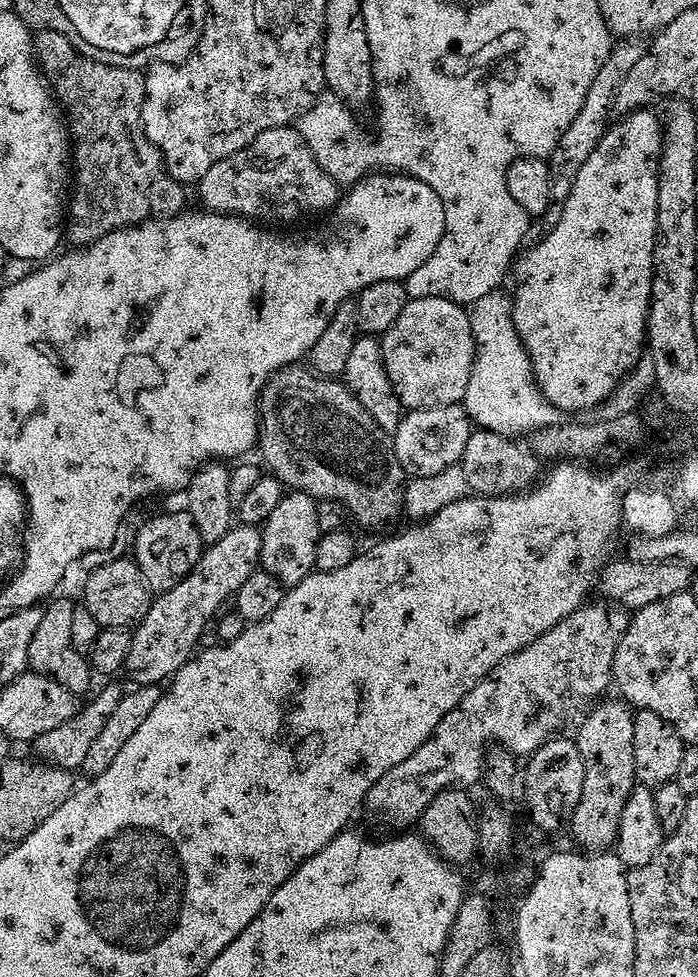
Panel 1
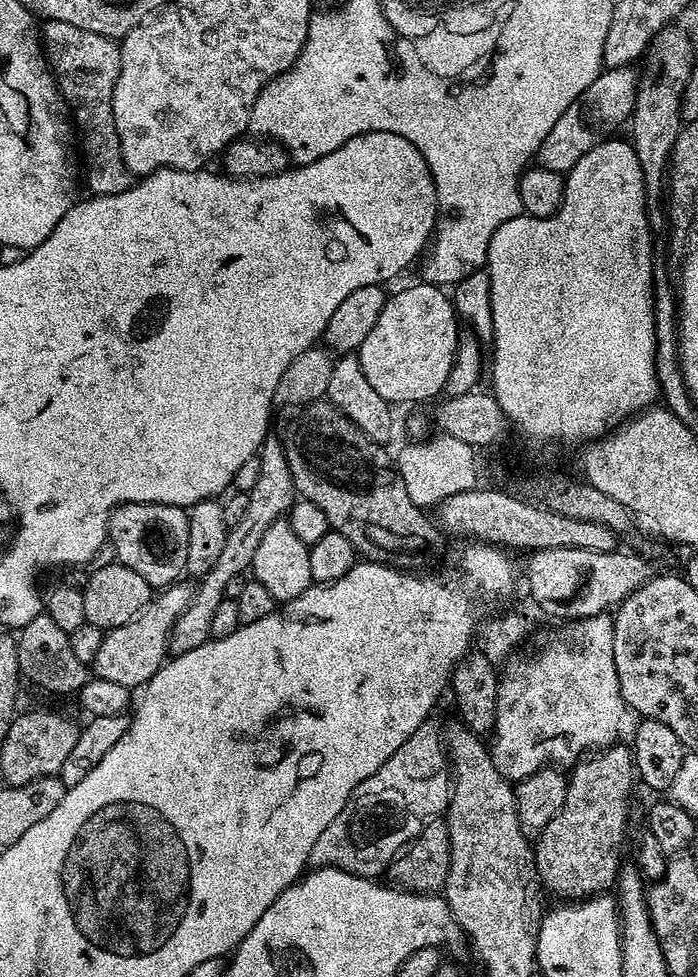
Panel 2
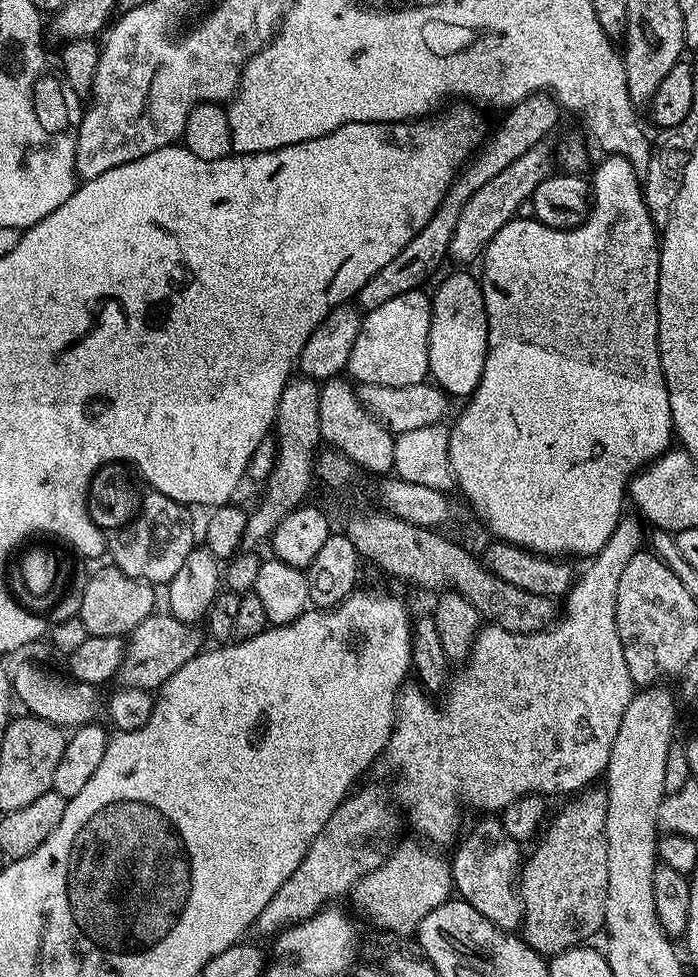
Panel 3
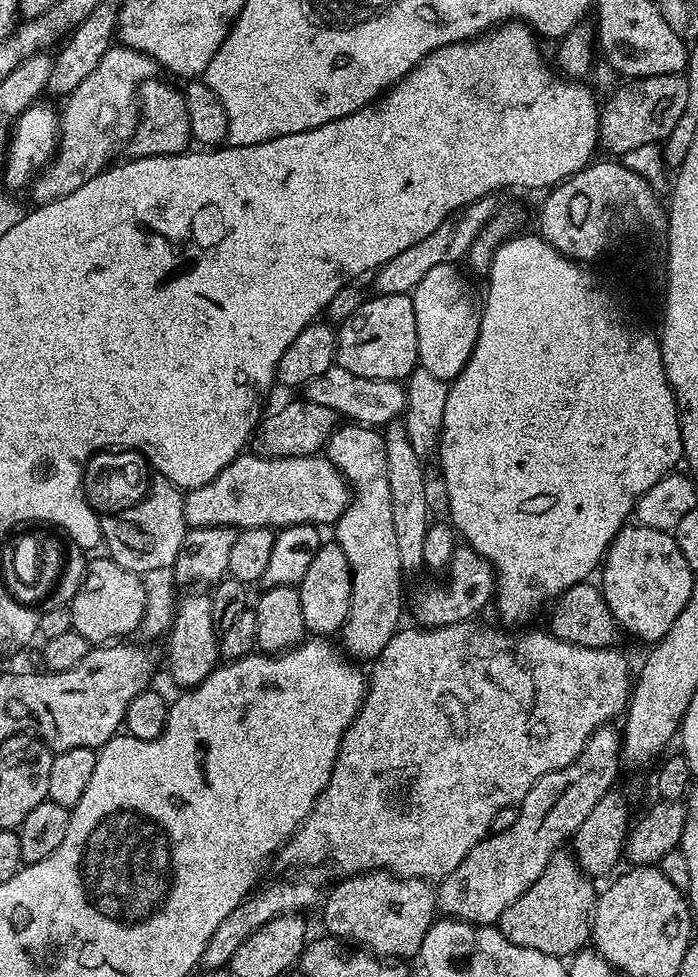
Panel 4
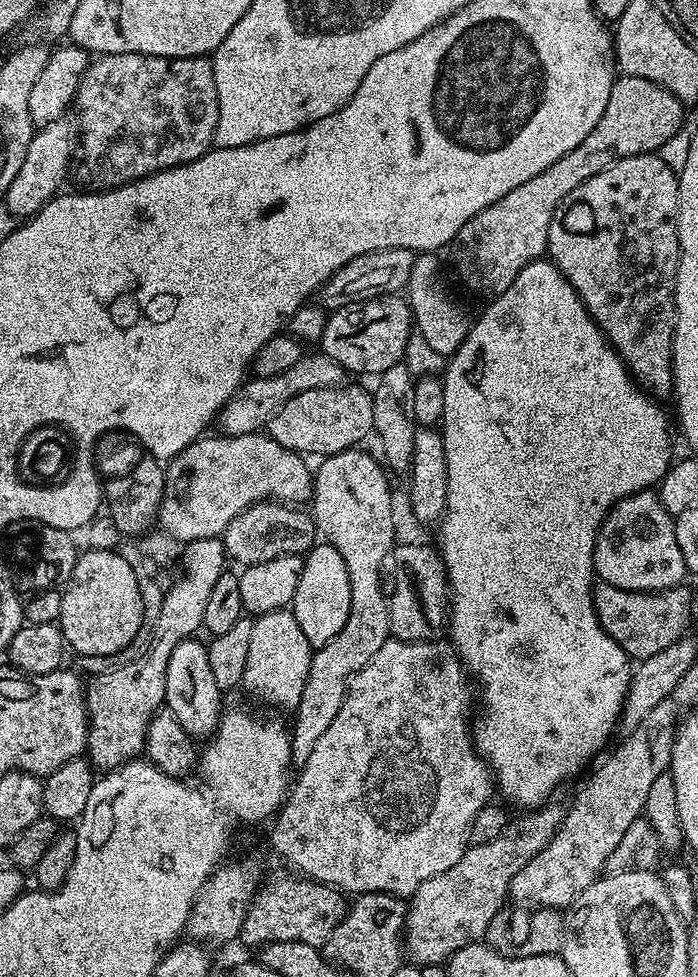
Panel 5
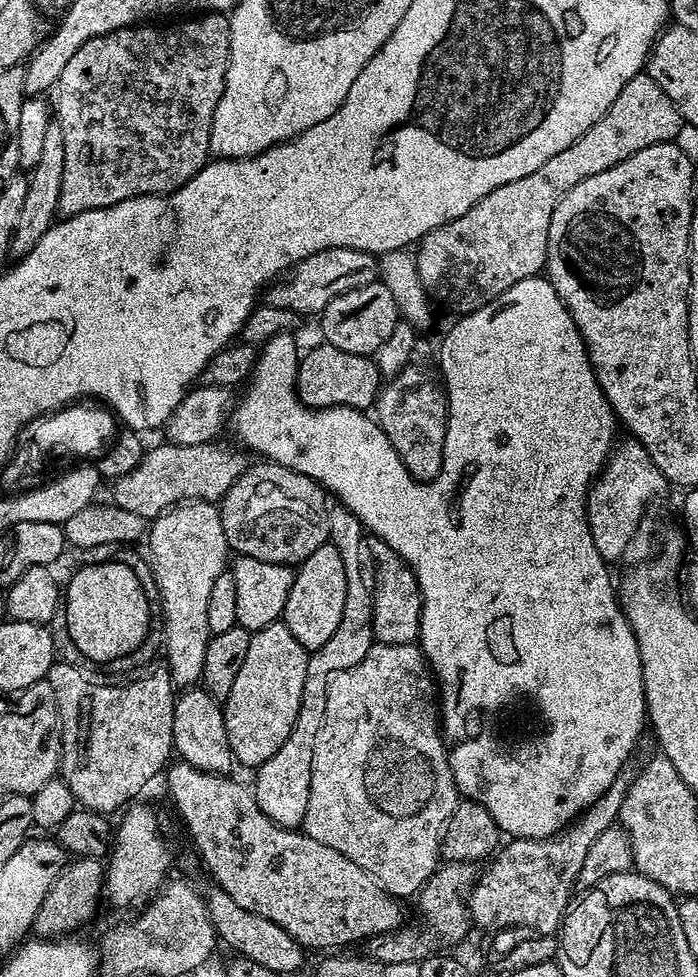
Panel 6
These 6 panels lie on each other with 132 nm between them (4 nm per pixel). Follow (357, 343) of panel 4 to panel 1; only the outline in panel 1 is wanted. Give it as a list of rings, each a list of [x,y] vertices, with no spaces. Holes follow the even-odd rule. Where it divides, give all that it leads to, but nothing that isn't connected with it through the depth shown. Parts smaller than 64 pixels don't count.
[[[437,296],[409,300],[402,314],[398,314],[398,319],[379,337],[379,342],[386,374],[390,378],[390,386],[394,386],[394,394],[398,394],[401,409],[441,407],[463,401],[475,354],[474,334],[471,333],[465,305]]]

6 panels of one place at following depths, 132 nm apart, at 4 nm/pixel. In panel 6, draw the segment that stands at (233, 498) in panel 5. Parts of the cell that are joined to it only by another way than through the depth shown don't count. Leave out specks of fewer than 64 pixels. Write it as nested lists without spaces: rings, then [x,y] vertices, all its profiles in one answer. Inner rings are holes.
[[[160,442],[157,448],[149,447],[145,451],[142,462],[138,462],[138,466],[134,466],[134,470],[130,470],[130,474],[111,481],[111,503],[122,510],[130,510],[130,514],[155,518],[167,512],[169,508],[175,508],[176,505],[185,502],[194,500],[219,502],[224,499],[230,486],[234,486],[234,482],[242,475],[245,468],[249,467],[250,460],[247,460],[249,457],[243,451],[240,452],[235,452],[232,448],[223,448],[220,442],[203,444],[202,446],[178,446],[177,444]]]

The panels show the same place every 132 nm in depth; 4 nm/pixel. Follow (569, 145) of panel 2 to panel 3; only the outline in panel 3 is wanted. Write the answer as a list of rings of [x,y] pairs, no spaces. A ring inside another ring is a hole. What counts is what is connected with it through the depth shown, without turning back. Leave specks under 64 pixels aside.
[[[542,139],[526,154],[516,158],[506,170],[501,170],[490,182],[486,182],[480,190],[472,194],[469,200],[461,208],[461,216],[454,228],[453,237],[447,255],[457,260],[457,265],[468,266],[471,260],[479,261],[488,248],[488,243],[506,226],[511,220],[517,219],[520,207],[527,205],[532,199],[534,190],[547,176],[554,172],[554,148],[548,145],[547,139]]]

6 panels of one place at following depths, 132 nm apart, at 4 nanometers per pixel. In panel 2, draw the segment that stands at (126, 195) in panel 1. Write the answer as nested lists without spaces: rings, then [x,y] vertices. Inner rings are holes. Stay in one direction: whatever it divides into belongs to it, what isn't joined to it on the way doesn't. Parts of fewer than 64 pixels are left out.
[[[44,20],[42,47],[52,79],[74,121],[78,133],[78,148],[82,153],[82,172],[88,175],[88,192],[94,196],[109,196],[126,190],[134,177],[124,167],[120,153],[118,130],[114,126],[112,95],[120,73],[120,46],[113,37],[103,36],[68,22]]]

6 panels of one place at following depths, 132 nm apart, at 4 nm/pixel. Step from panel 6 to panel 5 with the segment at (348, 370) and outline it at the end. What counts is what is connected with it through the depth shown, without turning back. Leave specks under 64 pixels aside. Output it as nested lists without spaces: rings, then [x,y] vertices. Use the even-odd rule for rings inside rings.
[[[366,387],[319,388],[306,390],[290,398],[274,418],[270,418],[266,435],[274,442],[286,446],[286,450],[307,454],[309,457],[323,458],[333,456],[347,448],[363,445],[367,436],[373,435],[374,406],[372,393]]]

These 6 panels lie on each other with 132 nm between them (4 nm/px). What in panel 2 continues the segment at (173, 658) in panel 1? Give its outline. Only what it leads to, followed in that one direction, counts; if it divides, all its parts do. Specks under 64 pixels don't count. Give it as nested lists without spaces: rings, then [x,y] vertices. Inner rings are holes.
[[[177,582],[168,585],[159,594],[153,595],[146,607],[142,609],[126,626],[109,628],[102,638],[102,647],[90,666],[95,679],[106,682],[118,682],[130,690],[143,689],[157,670],[164,665],[170,652],[172,629],[178,618],[192,605],[193,585]]]

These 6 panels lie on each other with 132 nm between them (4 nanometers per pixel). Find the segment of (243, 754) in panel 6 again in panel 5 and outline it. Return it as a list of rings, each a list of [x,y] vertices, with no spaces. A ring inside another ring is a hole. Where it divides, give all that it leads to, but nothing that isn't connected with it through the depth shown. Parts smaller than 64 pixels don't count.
[[[279,608],[255,617],[250,630],[250,651],[246,657],[246,674],[242,685],[256,700],[272,708],[294,710],[302,698],[306,686],[306,674],[310,674],[310,662],[314,649],[306,642],[298,626],[298,618],[288,608]]]

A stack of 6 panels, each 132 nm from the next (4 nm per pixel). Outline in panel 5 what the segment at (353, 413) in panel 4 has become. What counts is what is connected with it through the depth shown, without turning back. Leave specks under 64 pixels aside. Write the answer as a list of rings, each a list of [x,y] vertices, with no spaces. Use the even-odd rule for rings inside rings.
[[[315,350],[309,354],[301,354],[298,362],[290,366],[283,374],[274,374],[274,378],[248,378],[222,406],[219,416],[214,424],[223,435],[237,436],[238,434],[250,434],[267,429],[270,418],[290,402],[290,398],[295,398],[297,394],[302,394],[306,390],[318,390],[319,388],[335,388],[343,385],[346,373],[334,358],[330,358],[323,350]]]

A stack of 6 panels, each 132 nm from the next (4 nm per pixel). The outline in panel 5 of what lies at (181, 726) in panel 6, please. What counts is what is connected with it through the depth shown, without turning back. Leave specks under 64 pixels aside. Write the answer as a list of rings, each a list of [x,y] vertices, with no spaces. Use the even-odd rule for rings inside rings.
[[[189,638],[174,646],[174,654],[170,654],[170,666],[166,666],[166,694],[164,702],[167,708],[174,710],[174,718],[194,738],[211,737],[215,732],[222,705],[222,693],[218,682],[214,682],[214,674],[210,671],[210,654],[208,645],[200,638]]]

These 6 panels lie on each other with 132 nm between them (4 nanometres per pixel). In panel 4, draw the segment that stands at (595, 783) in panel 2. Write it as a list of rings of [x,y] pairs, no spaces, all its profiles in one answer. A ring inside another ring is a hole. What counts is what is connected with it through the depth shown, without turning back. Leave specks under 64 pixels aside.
[[[557,850],[546,862],[546,870],[500,915],[498,927],[501,934],[514,946],[526,946],[530,950],[542,950],[561,958],[571,958],[589,943],[592,927],[592,910],[596,906],[598,888],[580,869],[575,856],[568,850]]]

